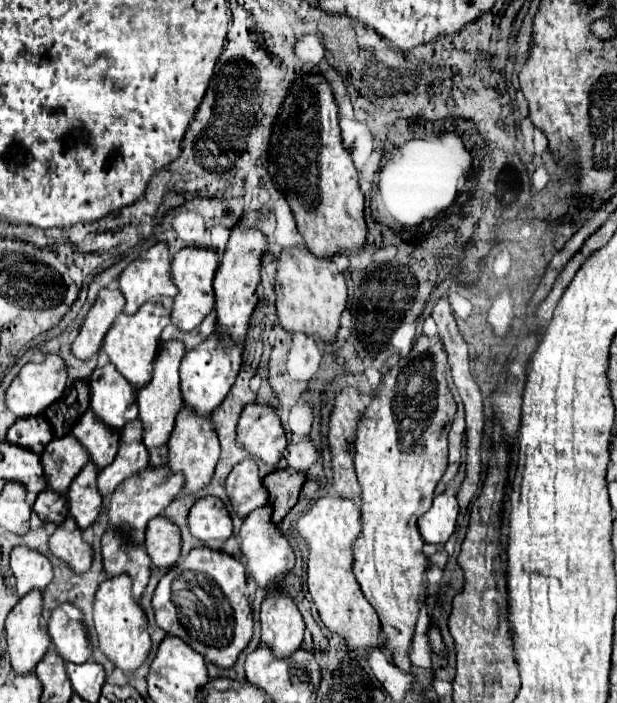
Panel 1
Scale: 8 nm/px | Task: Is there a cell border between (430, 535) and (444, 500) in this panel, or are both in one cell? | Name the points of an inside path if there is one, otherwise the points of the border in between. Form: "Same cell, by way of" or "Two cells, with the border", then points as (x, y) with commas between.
Same cell, by way of (431, 534)

